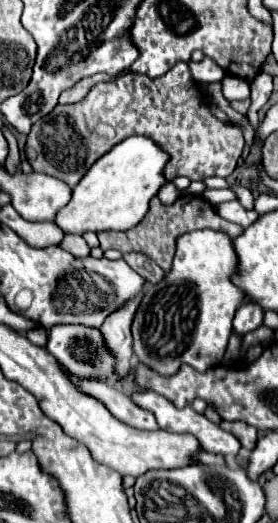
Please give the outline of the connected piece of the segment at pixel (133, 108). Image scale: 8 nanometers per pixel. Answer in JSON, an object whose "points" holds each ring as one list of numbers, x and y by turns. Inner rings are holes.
{"points":[[177,62,167,74,151,80,143,74,123,74,113,82,97,84,77,104,55,106,47,118,33,124,25,154,35,172,49,174,75,186,91,164,129,136,147,136,171,156,163,176,171,182,177,176,205,180,211,176,227,178,243,152,243,132,225,126,207,108,199,84,191,78,185,62]]}

